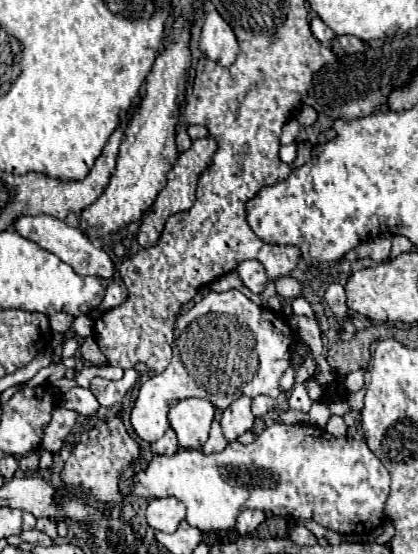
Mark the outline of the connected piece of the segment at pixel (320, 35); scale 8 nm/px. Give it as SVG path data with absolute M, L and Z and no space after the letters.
M315 17L315 19L311 21L311 31L313 31L313 35L315 35L321 43L329 43L329 41L337 39L335 31L333 31L333 29L329 29L329 27L319 19L319 17Z

